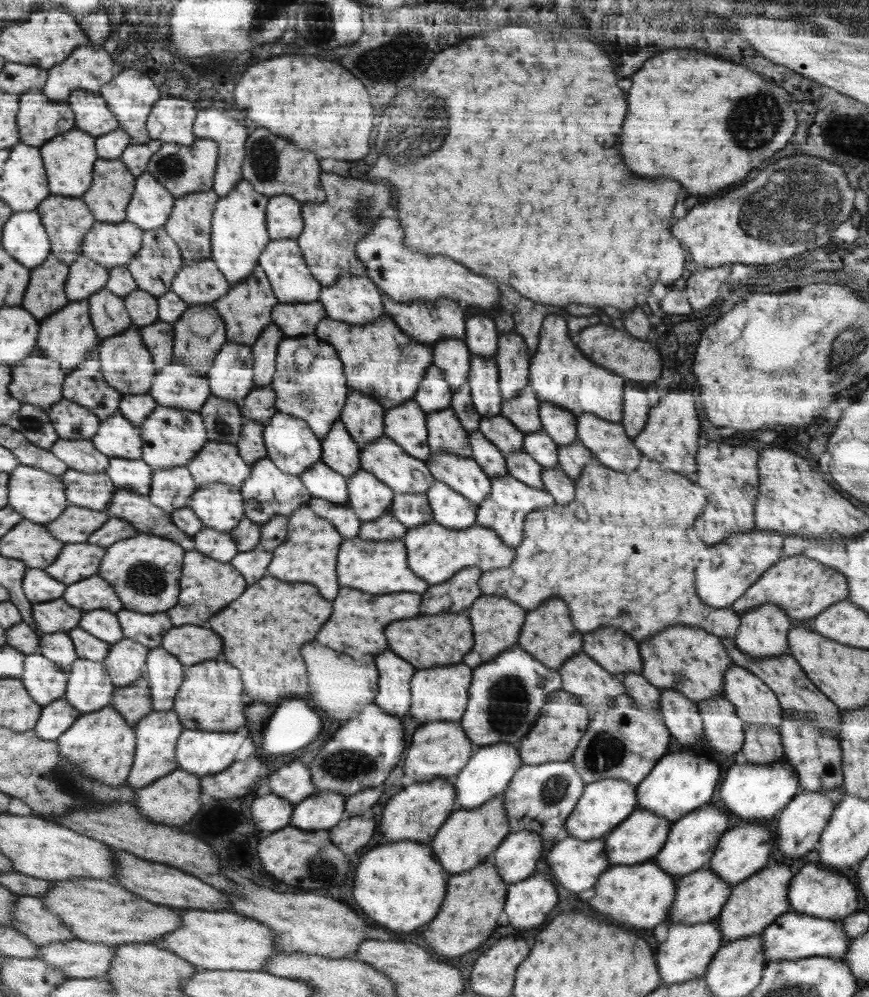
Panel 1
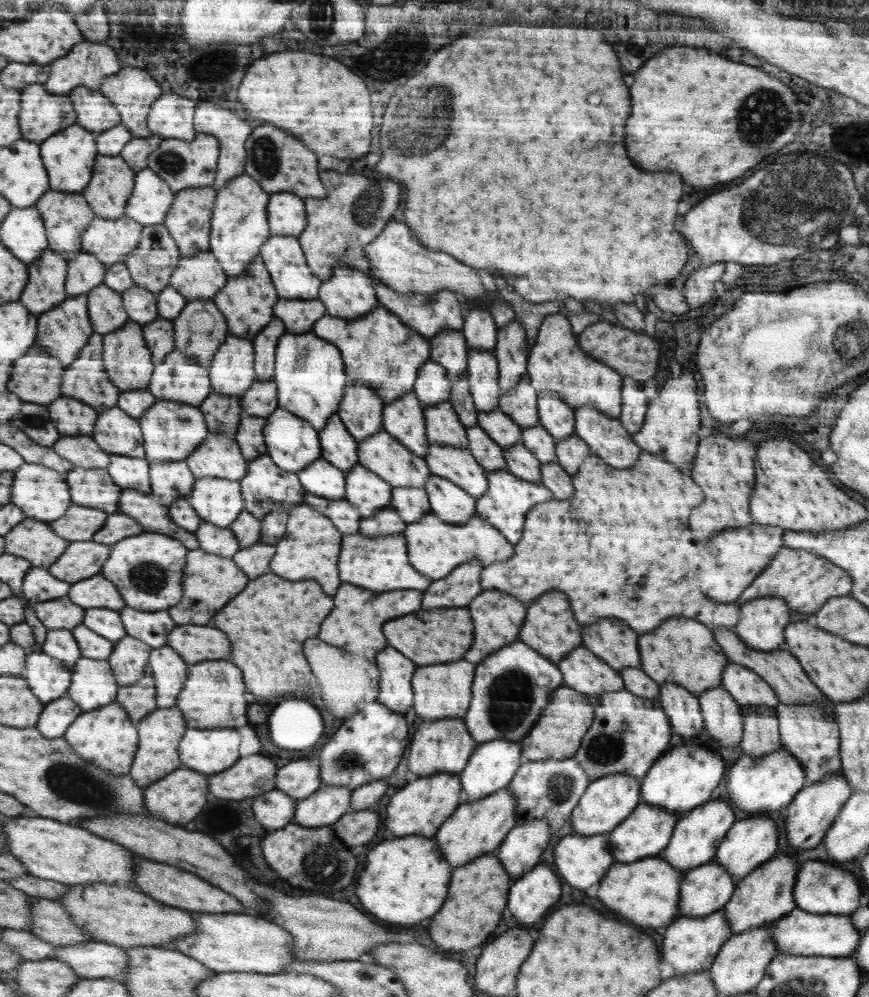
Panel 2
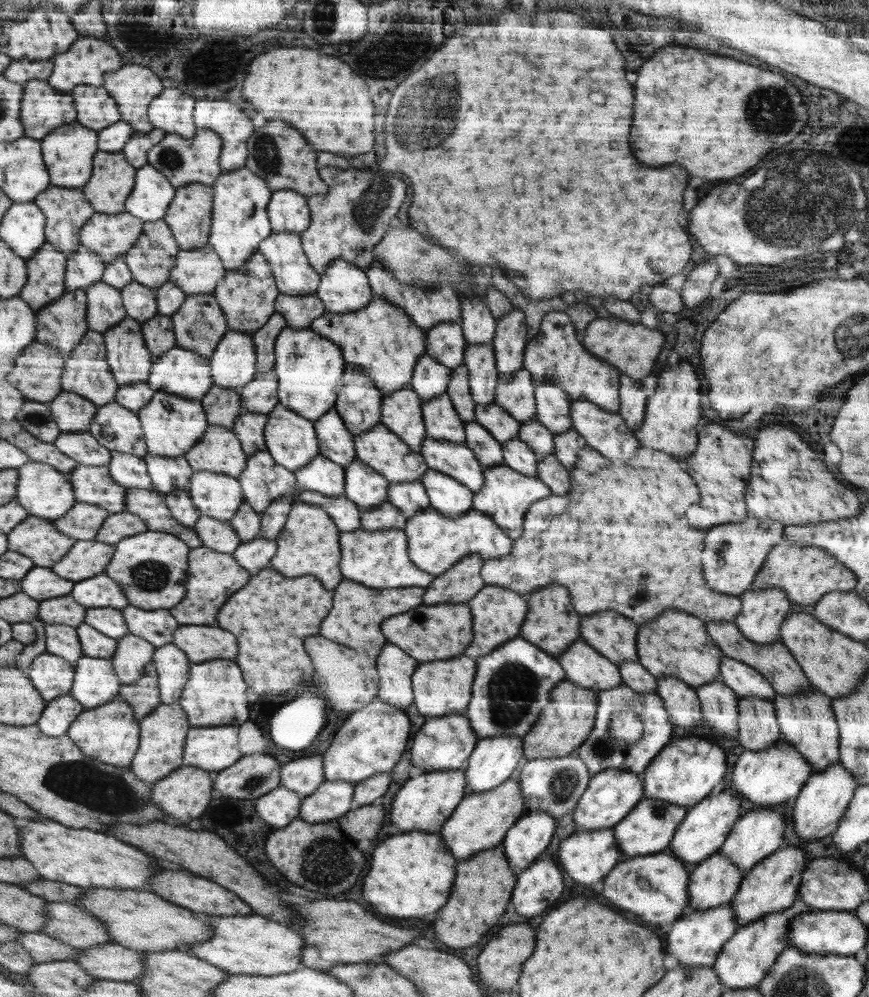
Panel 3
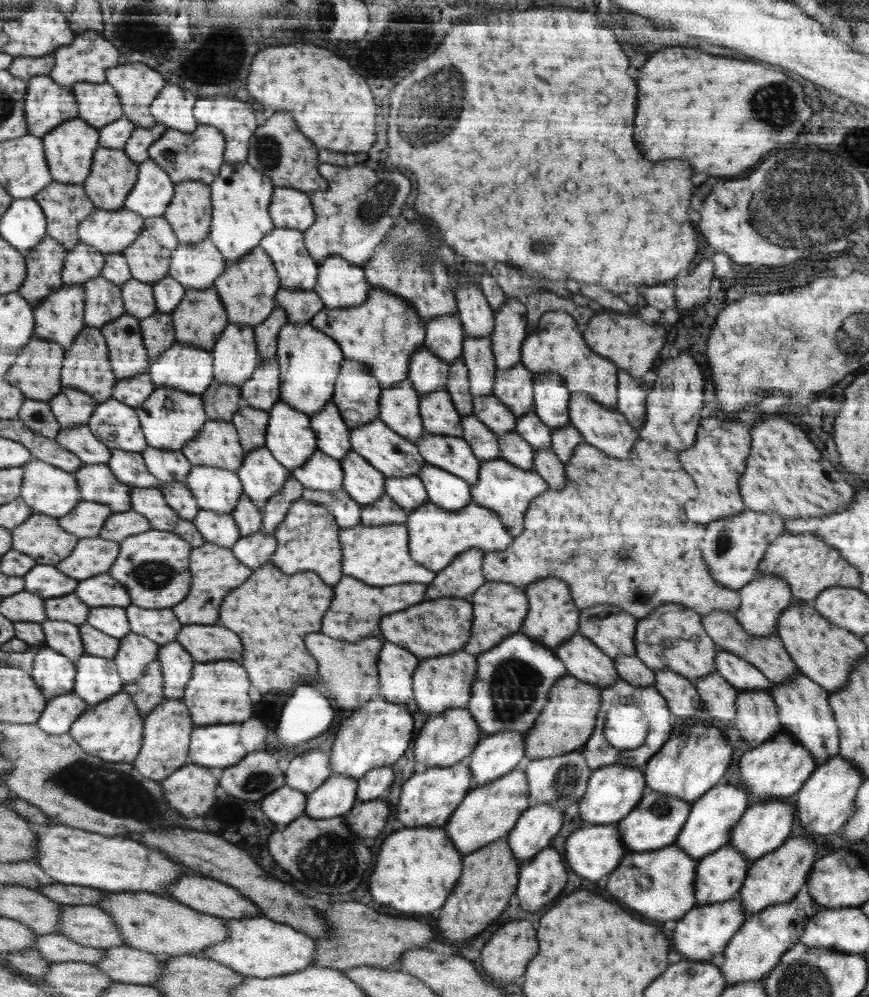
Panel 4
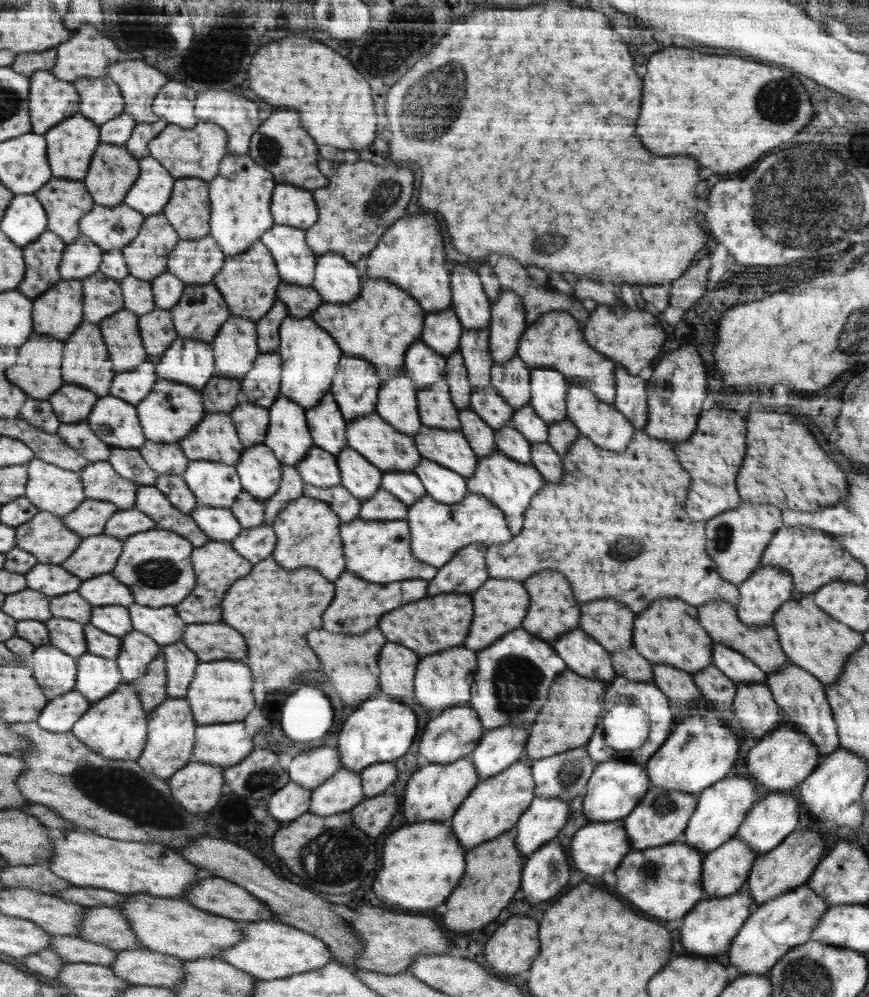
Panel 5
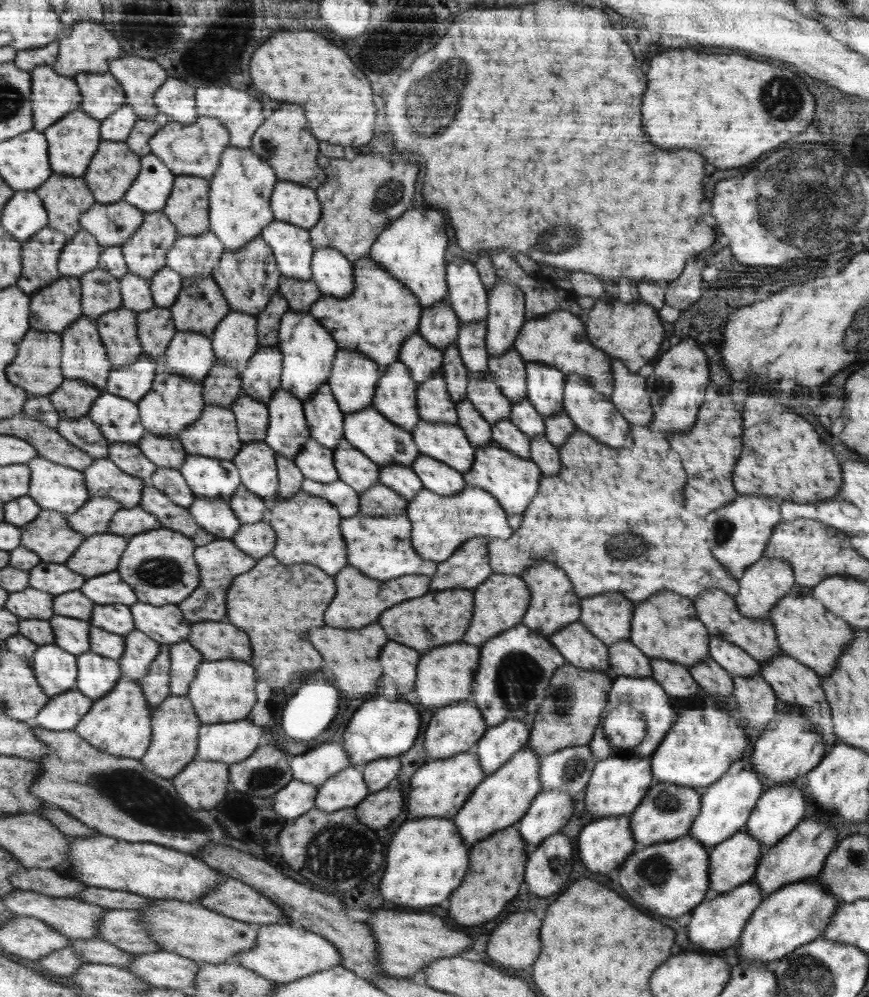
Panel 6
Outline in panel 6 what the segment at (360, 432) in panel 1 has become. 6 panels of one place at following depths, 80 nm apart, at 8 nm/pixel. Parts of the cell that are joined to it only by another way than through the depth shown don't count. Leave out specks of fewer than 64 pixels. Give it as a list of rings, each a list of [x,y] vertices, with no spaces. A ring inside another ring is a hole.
[[[340,348],[327,385],[347,415],[373,406],[379,378],[375,360],[363,352]]]

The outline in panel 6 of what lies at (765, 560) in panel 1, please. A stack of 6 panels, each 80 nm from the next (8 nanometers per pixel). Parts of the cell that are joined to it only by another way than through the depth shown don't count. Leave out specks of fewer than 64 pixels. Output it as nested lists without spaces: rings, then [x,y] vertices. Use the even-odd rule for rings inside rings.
[[[736,496],[722,510],[714,510],[712,514],[704,516],[709,528],[707,544],[710,552],[731,577],[738,580],[746,569],[763,556],[775,526],[783,520],[778,510],[779,503],[774,498]]]

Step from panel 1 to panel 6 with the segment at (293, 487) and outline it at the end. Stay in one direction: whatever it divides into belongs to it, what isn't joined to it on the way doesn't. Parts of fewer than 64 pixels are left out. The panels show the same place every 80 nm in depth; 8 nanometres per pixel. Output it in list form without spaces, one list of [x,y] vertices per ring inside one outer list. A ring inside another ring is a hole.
[[[252,441],[244,444],[238,456],[234,457],[231,461],[239,469],[239,474],[242,477],[243,485],[258,497],[265,500],[273,498],[279,490],[279,475],[277,466],[277,452],[268,446],[268,443],[262,441]]]

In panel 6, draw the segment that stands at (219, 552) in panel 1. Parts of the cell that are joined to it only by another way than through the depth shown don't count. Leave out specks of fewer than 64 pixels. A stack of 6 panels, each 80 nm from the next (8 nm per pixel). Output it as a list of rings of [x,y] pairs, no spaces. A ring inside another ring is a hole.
[[[197,497],[187,509],[204,530],[218,539],[231,539],[240,530],[241,522],[226,501]]]

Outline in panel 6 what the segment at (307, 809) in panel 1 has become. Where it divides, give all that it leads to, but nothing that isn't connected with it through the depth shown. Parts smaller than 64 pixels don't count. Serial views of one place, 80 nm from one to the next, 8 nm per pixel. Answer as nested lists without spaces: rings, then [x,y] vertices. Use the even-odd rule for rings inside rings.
[[[350,765],[332,778],[326,779],[318,787],[315,808],[324,812],[355,807],[370,795],[366,779],[363,777],[364,765]]]

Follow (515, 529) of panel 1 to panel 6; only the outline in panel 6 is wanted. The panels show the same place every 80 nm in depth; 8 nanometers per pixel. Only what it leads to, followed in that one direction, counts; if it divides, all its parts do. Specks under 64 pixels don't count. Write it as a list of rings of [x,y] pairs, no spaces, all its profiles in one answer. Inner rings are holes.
[[[492,442],[477,448],[474,466],[467,471],[462,473],[466,486],[478,487],[495,495],[500,506],[507,511],[507,521],[517,529],[522,522],[524,511],[538,492],[539,478],[543,477],[539,465],[530,458],[522,458]]]

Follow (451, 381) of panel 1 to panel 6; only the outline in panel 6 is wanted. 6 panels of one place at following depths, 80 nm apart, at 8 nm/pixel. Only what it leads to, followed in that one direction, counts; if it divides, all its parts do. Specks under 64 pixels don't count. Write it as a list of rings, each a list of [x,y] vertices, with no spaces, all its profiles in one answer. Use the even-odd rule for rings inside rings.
[[[437,302],[423,307],[418,333],[432,346],[444,350],[458,339],[461,323],[450,304]]]

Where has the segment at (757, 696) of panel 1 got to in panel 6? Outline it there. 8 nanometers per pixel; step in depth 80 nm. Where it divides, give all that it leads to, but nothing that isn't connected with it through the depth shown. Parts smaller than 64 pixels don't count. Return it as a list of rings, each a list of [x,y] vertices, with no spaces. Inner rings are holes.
[[[720,636],[709,638],[709,657],[722,666],[730,676],[754,676],[760,674],[761,664],[743,648],[725,641]]]

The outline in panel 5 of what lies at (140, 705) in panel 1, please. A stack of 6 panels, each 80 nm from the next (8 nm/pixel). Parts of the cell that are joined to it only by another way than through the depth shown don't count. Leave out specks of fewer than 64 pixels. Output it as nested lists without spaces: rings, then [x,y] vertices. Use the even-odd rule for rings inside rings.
[[[160,653],[150,664],[144,676],[129,685],[139,694],[143,709],[150,714],[162,702],[167,700],[166,694],[166,659]]]

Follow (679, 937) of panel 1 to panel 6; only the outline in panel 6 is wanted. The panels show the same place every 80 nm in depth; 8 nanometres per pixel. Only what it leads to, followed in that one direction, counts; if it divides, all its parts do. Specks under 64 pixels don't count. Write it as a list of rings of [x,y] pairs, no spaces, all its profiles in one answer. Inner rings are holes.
[[[752,879],[727,893],[720,893],[713,900],[702,901],[691,912],[692,919],[688,924],[690,942],[712,954],[718,954],[719,951],[730,948],[736,942],[738,943],[745,924],[763,899],[760,887]]]

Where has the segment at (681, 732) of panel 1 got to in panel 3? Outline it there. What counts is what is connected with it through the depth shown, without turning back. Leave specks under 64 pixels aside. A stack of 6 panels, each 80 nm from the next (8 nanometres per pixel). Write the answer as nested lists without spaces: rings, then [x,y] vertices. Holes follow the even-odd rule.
[[[657,678],[657,696],[662,698],[672,724],[680,726],[689,734],[693,728],[704,723],[700,702],[695,689],[676,678]]]

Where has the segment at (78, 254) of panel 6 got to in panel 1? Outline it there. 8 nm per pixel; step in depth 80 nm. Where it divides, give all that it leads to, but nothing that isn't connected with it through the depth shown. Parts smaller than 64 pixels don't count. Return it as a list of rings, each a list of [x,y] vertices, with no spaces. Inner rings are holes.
[[[81,256],[69,265],[69,273],[65,282],[65,293],[69,300],[79,301],[87,299],[98,292],[107,283],[109,270]]]

